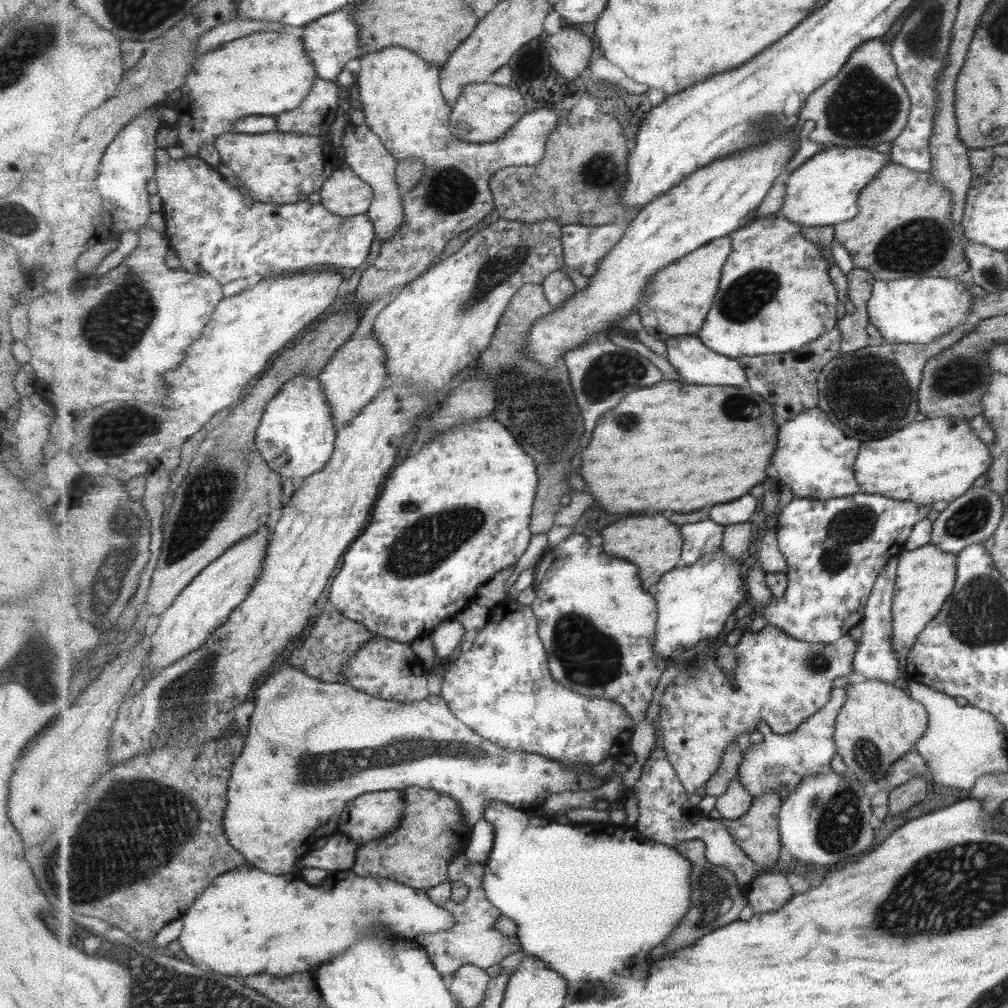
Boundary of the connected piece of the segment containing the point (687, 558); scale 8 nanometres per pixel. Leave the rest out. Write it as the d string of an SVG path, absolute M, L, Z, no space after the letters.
M709 518L697 524L683 526L683 548L681 565L692 566L697 564L707 554L715 554L723 548L726 526Z

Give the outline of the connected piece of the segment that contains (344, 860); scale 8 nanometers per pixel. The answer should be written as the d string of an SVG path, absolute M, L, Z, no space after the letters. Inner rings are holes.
M338 832L332 833L328 837L328 842L317 850L312 850L298 863L298 872L303 873L305 870L325 870L326 872L348 871L354 867L356 856L360 846L348 836Z

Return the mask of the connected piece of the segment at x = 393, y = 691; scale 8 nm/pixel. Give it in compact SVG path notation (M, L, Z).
M375 635L342 666L342 676L347 685L380 699L397 702L429 698L429 674L430 670L418 658L412 643L403 644L381 635Z

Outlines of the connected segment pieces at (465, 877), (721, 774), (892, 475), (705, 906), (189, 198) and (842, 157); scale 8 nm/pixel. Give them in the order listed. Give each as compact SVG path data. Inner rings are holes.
M459 851L458 855L451 861L448 882L441 883L427 892L435 904L451 911L456 918L456 925L451 930L435 934L425 933L415 939L420 946L426 949L438 971L446 978L452 977L465 965L475 965L487 970L501 964L507 956L523 950L517 936L509 936L499 932L499 929L496 928L501 912L490 901L484 888L486 867L483 863L471 863L466 851ZM450 880L463 882L469 888L468 896L464 900L457 902L451 900L453 884L449 883Z
M739 742L731 743L725 749L719 770L707 783L707 795L723 796L730 789L731 783L740 775L743 761L744 754L741 752Z
M937 417L913 421L903 430L891 433L883 440L862 441L862 450L856 460L855 472L863 493L871 493L895 500L914 501L915 504L932 504L937 500L951 502L970 490L971 484L986 474L990 467L990 448L971 428L967 420L955 417Z
M690 840L675 846L675 848L692 862L691 878L695 891L692 896L692 907L679 925L679 930L665 942L665 946L661 946L659 950L653 952L655 960L663 960L681 948L695 946L703 936L739 920L743 908L750 904L746 897L746 889L738 886L734 872L724 866L713 864L708 859L706 842Z
M162 146L156 159L157 194L162 199L162 212L168 224L165 234L182 263L181 268L187 272L209 274L224 285L255 275L269 277L311 269L359 268L371 254L376 230L368 214L343 217L329 212L320 202L308 199L296 204L267 204L251 195L245 196L217 168L197 155L175 160L167 147Z
M856 145L831 147L818 152L787 176L786 200L779 216L785 216L799 226L835 226L855 219L860 214L859 197L863 188L888 161L891 161L889 154Z

